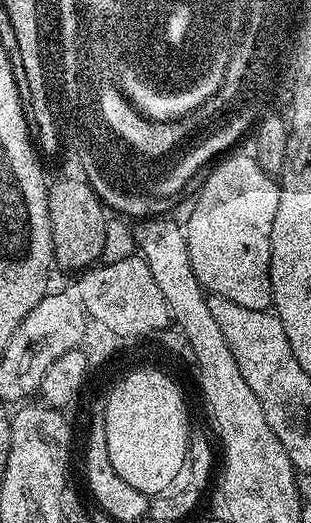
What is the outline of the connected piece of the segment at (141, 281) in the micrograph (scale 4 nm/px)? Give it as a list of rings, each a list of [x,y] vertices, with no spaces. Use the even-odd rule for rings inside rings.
[[[133,255],[112,263],[99,262],[89,269],[83,270],[77,279],[76,292],[86,299],[86,306],[90,311],[94,312],[97,319],[105,320],[107,325],[114,331],[121,332],[122,335],[146,332],[147,329],[158,327],[159,324],[166,321],[162,297],[154,285],[152,273],[148,273],[146,260],[141,257]]]

